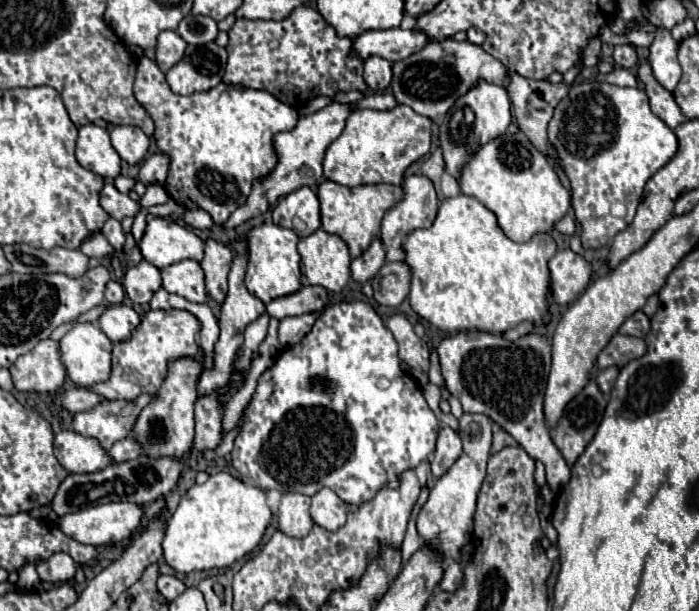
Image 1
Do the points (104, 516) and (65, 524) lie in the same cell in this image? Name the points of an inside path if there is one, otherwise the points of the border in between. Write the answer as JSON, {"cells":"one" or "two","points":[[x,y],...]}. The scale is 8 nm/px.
{"cells":"one","points":[[103,516]]}

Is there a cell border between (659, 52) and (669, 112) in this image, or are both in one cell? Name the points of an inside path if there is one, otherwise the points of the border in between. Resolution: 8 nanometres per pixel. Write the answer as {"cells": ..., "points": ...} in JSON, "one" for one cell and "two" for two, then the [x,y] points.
{"cells":"two","points":[[647,60],[651,65],[654,77],[656,77],[658,83],[660,83],[660,85],[662,85],[664,89],[673,92]]}

